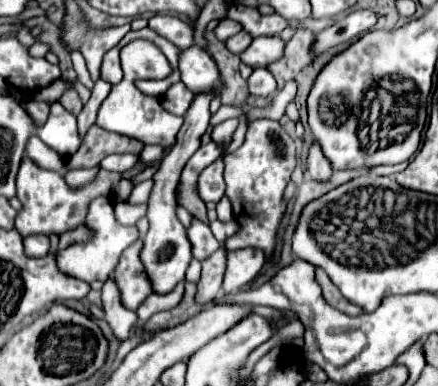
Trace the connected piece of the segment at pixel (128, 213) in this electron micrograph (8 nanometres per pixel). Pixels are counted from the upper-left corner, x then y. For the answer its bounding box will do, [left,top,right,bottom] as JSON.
[115,202,147,226]

